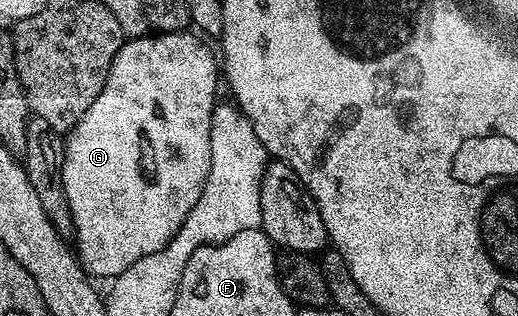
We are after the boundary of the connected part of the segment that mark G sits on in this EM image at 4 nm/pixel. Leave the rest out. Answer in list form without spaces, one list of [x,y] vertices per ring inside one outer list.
[[[190,30],[160,32],[127,39],[108,70],[104,90],[100,90],[96,102],[92,102],[92,106],[88,106],[84,118],[80,118],[78,125],[70,129],[65,137],[60,171],[64,182],[66,205],[70,208],[74,223],[73,239],[78,240],[78,248],[76,244],[78,262],[91,277],[107,276],[107,278],[113,278],[120,275],[124,270],[128,270],[132,266],[132,262],[136,262],[140,258],[148,258],[148,254],[156,254],[156,250],[163,248],[176,234],[176,230],[180,230],[180,226],[186,221],[188,214],[192,214],[192,206],[196,206],[196,201],[200,199],[212,162],[210,131],[212,130],[212,114],[216,103],[214,95],[218,92],[218,84],[220,88],[220,64],[216,59],[215,49],[213,52],[205,42],[207,43],[201,35]]]

